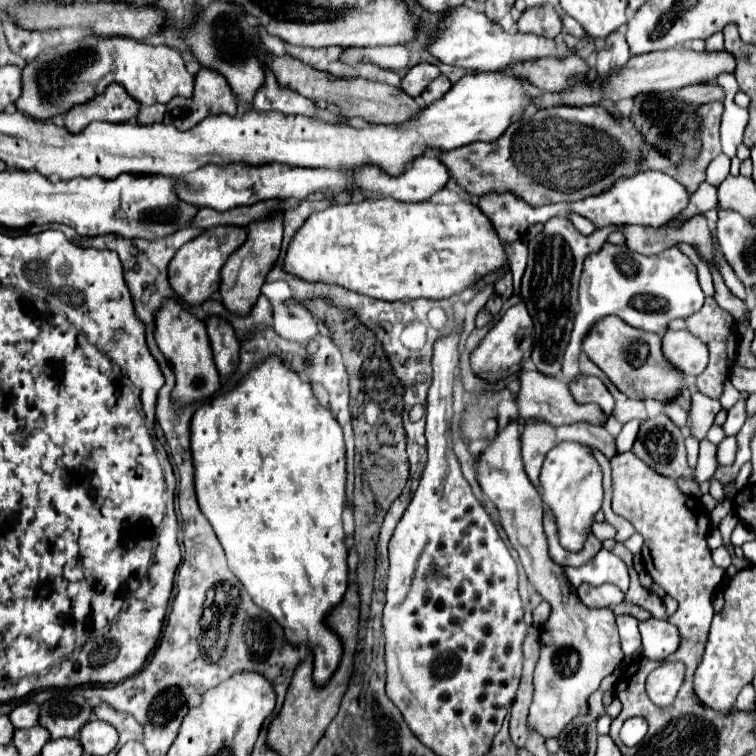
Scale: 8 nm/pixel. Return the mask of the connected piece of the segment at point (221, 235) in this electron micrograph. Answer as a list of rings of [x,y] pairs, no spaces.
[[[214,226],[202,232],[198,238],[184,244],[176,256],[170,260],[168,266],[168,282],[172,290],[178,294],[182,302],[188,306],[200,306],[208,298],[218,292],[220,282],[220,268],[226,264],[228,256],[246,240],[246,228],[228,228],[228,226]]]

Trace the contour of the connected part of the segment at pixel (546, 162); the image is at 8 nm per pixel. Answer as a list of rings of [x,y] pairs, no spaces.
[[[712,102],[712,104],[704,104],[698,108],[698,116],[702,122],[702,140],[704,140],[704,152],[700,156],[700,160],[696,164],[680,164],[680,168],[672,168],[672,164],[668,164],[668,160],[664,160],[664,156],[660,156],[660,152],[652,152],[652,148],[644,148],[644,140],[640,140],[640,136],[636,136],[636,130],[632,128],[632,122],[628,118],[620,120],[620,124],[616,124],[616,120],[612,120],[612,116],[608,116],[608,112],[604,112],[604,108],[600,108],[598,104],[592,106],[554,106],[554,108],[540,108],[536,114],[532,114],[530,118],[524,118],[520,122],[514,122],[502,136],[500,140],[486,144],[486,142],[472,142],[468,146],[450,150],[450,152],[436,152],[436,150],[426,150],[426,154],[436,156],[440,162],[444,162],[444,166],[450,170],[450,174],[458,180],[458,184],[474,196],[484,196],[484,192],[502,192],[502,190],[512,190],[516,192],[522,200],[528,200],[528,204],[532,206],[540,206],[540,204],[554,204],[554,202],[576,202],[584,196],[594,196],[596,192],[604,192],[604,188],[608,188],[608,184],[612,184],[612,180],[616,180],[616,176],[628,176],[628,172],[636,172],[636,160],[640,160],[640,168],[652,168],[652,170],[662,170],[668,172],[670,176],[674,176],[676,180],[680,180],[680,184],[684,184],[688,188],[688,192],[692,194],[700,182],[706,180],[706,166],[710,164],[712,158],[716,158],[720,154],[720,142],[718,142],[718,126],[720,126],[720,112],[722,112],[722,102]]]

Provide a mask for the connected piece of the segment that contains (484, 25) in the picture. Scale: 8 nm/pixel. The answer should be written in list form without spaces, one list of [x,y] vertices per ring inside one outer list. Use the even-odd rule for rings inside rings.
[[[458,6],[450,12],[448,20],[440,24],[440,32],[436,32],[434,40],[428,44],[428,50],[446,64],[454,64],[454,66],[470,68],[478,72],[508,70],[516,62],[540,60],[540,58],[566,58],[574,54],[572,50],[566,50],[566,54],[560,54],[556,40],[550,40],[550,38],[542,38],[536,34],[522,34],[522,32],[508,34],[498,24],[490,22],[482,12],[472,10],[470,6]]]

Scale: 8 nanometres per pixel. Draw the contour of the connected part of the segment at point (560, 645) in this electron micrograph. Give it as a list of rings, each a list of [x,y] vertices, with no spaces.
[[[512,418],[506,426],[502,426],[500,430],[496,430],[496,434],[490,438],[490,444],[486,450],[482,450],[478,454],[478,484],[482,488],[482,492],[486,494],[486,498],[498,508],[500,518],[502,518],[502,526],[508,534],[510,544],[514,546],[514,550],[520,556],[520,562],[524,566],[524,572],[528,576],[530,586],[552,606],[550,618],[542,624],[542,632],[540,632],[540,658],[534,670],[534,698],[532,698],[532,706],[530,706],[530,714],[528,714],[528,730],[538,732],[544,740],[548,738],[558,738],[560,732],[568,726],[570,720],[574,720],[576,716],[584,714],[588,710],[588,696],[594,694],[600,686],[600,682],[610,676],[616,666],[622,662],[624,654],[620,650],[620,638],[618,638],[618,630],[616,630],[616,620],[612,610],[592,610],[586,608],[574,594],[572,586],[568,584],[568,580],[564,578],[564,570],[562,566],[554,564],[548,556],[548,546],[546,546],[546,536],[542,532],[542,514],[544,514],[544,504],[542,504],[542,496],[540,492],[532,486],[532,482],[528,480],[526,472],[524,472],[524,464],[522,464],[522,454],[520,454],[520,422],[518,418]]]

